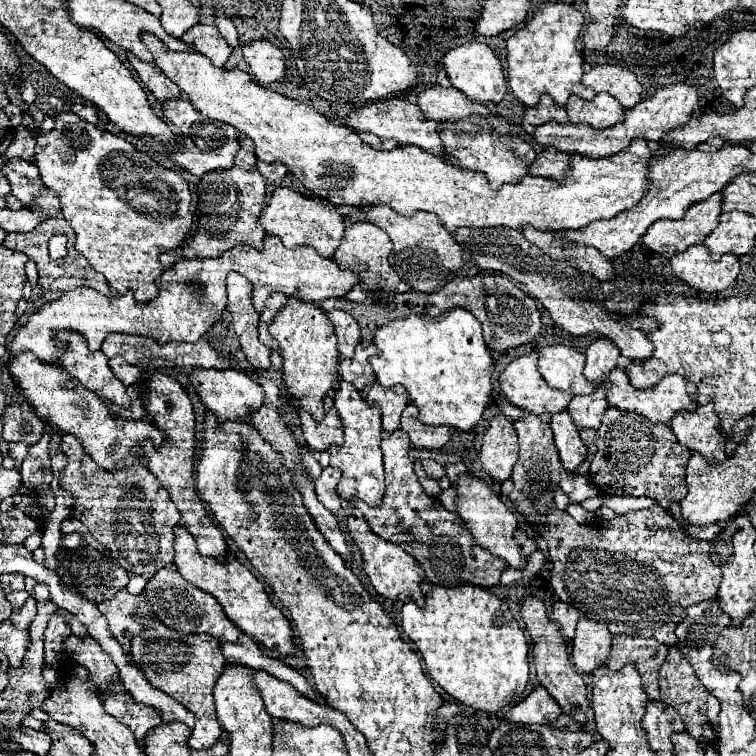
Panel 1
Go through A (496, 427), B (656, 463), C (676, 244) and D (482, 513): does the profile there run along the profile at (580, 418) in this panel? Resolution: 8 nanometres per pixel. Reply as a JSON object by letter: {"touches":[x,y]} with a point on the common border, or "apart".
{"A":"apart","B":{"touches":[600,422]},"C":"apart","D":"apart"}

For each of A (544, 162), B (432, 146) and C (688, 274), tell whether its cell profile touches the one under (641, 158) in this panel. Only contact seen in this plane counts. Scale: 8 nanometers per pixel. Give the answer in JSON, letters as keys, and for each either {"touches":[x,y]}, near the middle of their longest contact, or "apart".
{"A":{"touches":[554,177]},"B":{"touches":[421,148]},"C":"apart"}

